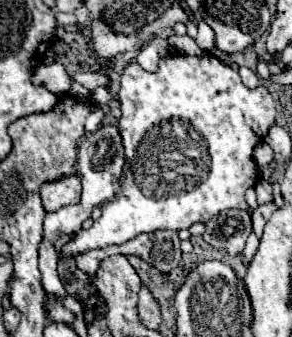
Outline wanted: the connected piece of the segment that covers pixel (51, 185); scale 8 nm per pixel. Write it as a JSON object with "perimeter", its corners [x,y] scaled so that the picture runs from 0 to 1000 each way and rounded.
{"perimeter":[[[240,516],[226,528],[199,528],[185,540],[151,540],[137,552],[137,582],[144,582],[144,611],[158,629],[185,629],[185,623],[205,623],[212,611],[267,599],[267,588],[274,588],[267,516]]]}

